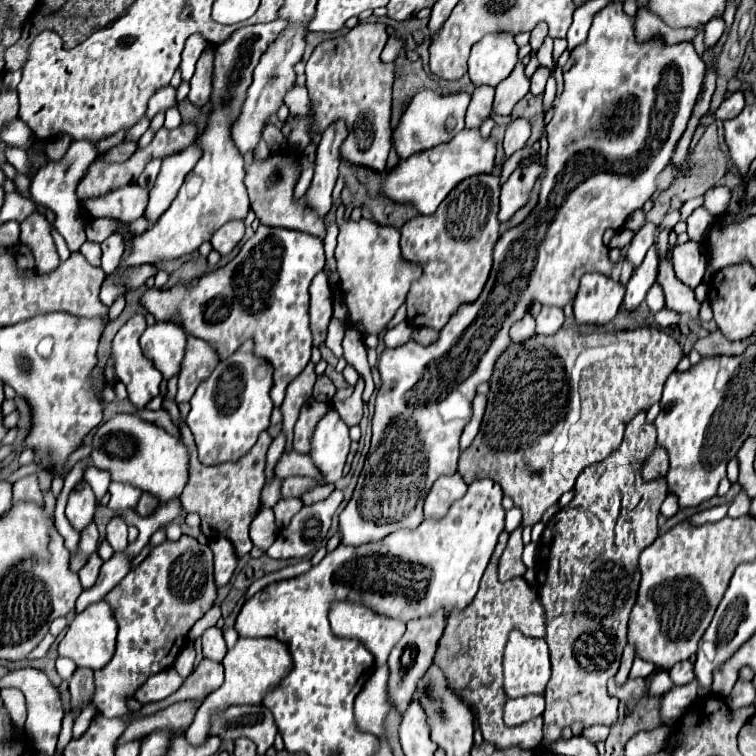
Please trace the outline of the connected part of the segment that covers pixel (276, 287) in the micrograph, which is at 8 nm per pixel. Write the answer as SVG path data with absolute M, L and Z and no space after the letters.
M260 226L260 228L254 232L254 236L244 244L244 248L238 252L238 256L236 256L232 262L228 262L224 268L214 270L214 272L210 272L210 274L206 274L206 276L202 276L202 278L190 282L190 284L178 284L178 286L174 286L174 288L170 288L170 290L154 290L154 288L152 288L152 290L148 290L148 292L145 292L142 298L140 298L140 304L142 304L142 306L144 306L144 308L146 308L158 321L164 321L170 318L182 318L184 330L186 330L188 334L196 336L196 338L206 340L206 342L216 350L216 354L218 354L220 360L232 356L232 352L236 352L236 348L240 348L248 338L252 338L252 340L254 340L254 356L258 356L258 358L266 360L266 362L270 362L272 368L274 368L274 374L272 374L274 386L272 386L272 390L270 390L270 396L272 396L274 406L280 406L282 400L284 400L284 394L286 394L286 386L288 386L288 384L304 370L304 366L310 362L312 332L310 332L310 320L308 320L308 300L310 300L310 296L308 296L308 286L310 286L312 278L314 278L322 268L324 268L324 244L322 244L320 238L308 236L306 232L298 232L298 230L266 228L266 226Z

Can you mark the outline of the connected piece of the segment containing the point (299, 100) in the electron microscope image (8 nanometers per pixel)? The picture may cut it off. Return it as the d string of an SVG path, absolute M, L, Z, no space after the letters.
M294 86L292 90L288 90L284 96L284 104L290 108L290 116L294 116L294 118L310 118L312 116L310 96L304 86Z

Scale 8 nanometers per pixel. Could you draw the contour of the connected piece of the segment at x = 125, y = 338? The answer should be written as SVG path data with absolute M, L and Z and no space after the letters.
M136 314L136 316L132 316L126 322L126 326L122 326L118 330L118 334L116 334L114 342L112 342L112 352L114 352L114 360L116 360L116 374L118 374L120 382L126 384L126 388L128 388L128 400L136 408L144 408L154 396L158 396L160 394L158 386L162 382L162 374L154 368L154 364L148 358L142 356L138 340L140 340L140 336L142 336L144 330L146 330L146 320L144 320L142 314Z

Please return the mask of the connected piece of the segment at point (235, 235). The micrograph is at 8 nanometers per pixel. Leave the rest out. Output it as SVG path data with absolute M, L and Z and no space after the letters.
M232 220L228 224L224 224L214 236L212 236L212 248L220 254L226 256L230 254L236 244L244 238L244 222L242 220Z

